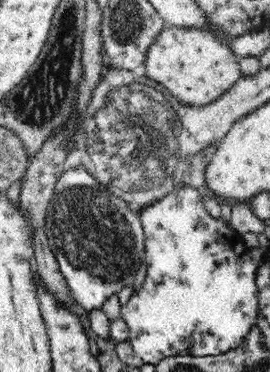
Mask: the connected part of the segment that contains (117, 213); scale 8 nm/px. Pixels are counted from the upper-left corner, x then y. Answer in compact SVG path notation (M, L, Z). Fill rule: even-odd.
M82 164L65 170L57 180L46 211L45 231L73 300L87 314L101 310L112 295L131 286L146 256L137 208L111 193Z

